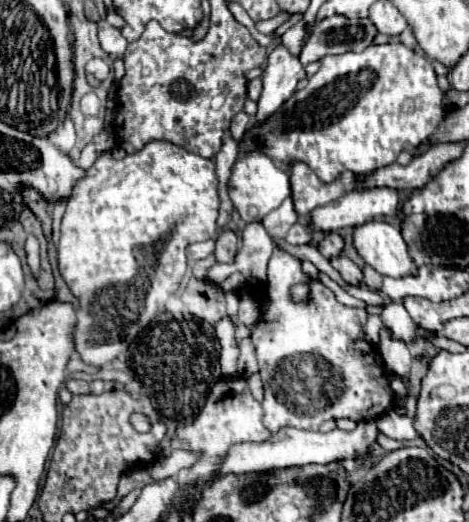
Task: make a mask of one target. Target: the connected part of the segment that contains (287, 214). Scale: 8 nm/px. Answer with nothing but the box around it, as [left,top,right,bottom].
[262,198,298,240]

